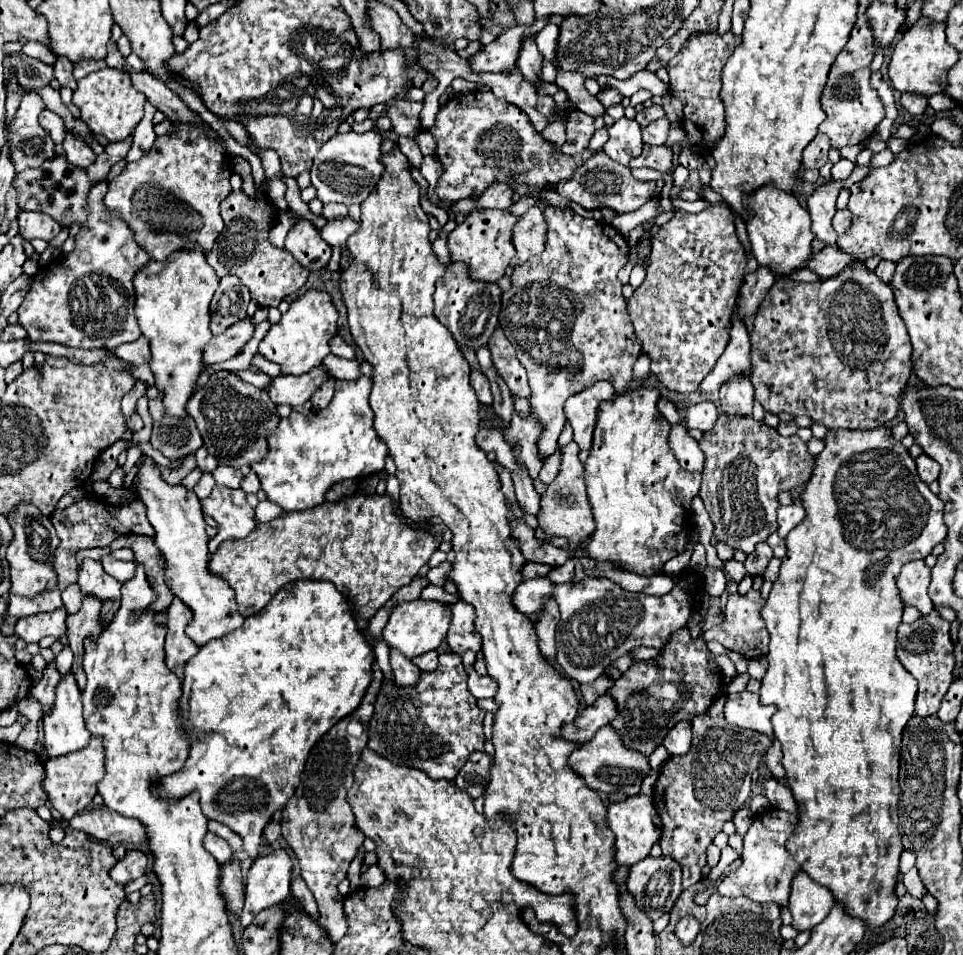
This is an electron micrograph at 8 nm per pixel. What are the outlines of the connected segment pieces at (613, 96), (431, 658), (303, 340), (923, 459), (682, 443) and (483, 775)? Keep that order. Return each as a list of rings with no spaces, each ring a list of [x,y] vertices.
[[[610,87],[610,89],[600,89],[600,93],[596,95],[598,97],[598,101],[602,103],[602,105],[616,105],[616,103],[620,103],[624,97],[620,95],[620,91],[618,89],[614,89],[614,87]]]
[[[428,651],[428,653],[422,653],[422,655],[416,655],[412,659],[412,663],[422,669],[422,671],[434,671],[438,667],[438,653],[436,651]]]
[[[310,289],[290,303],[290,309],[282,315],[278,325],[272,325],[266,337],[262,339],[258,353],[272,363],[282,367],[282,375],[302,375],[312,367],[318,367],[320,361],[330,353],[328,341],[338,333],[338,311],[332,303],[332,297],[326,291]]]
[[[928,455],[916,457],[916,469],[918,469],[918,477],[926,485],[930,485],[932,481],[938,479],[938,463],[934,463],[934,459],[930,459]]]
[[[672,425],[668,435],[668,445],[674,451],[678,463],[688,471],[702,471],[704,455],[698,451],[698,443],[688,435],[684,425]]]
[[[476,751],[474,755],[470,755],[470,759],[466,761],[466,765],[462,767],[462,771],[456,777],[456,785],[466,791],[470,797],[480,797],[484,795],[488,781],[490,781],[490,767],[492,767],[492,757],[488,753],[480,753]]]

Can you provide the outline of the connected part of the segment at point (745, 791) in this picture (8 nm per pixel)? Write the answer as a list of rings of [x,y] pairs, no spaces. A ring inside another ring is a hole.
[[[718,699],[708,713],[692,721],[692,749],[686,755],[672,755],[662,765],[654,785],[654,805],[662,817],[662,855],[680,863],[682,887],[690,887],[702,879],[700,871],[706,865],[706,847],[722,831],[722,825],[742,809],[750,795],[750,773],[770,747],[768,735],[730,727],[722,719],[722,707],[724,699]]]

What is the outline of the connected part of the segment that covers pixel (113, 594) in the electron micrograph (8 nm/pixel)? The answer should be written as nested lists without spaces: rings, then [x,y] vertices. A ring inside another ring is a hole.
[[[84,559],[84,563],[82,563],[78,585],[80,585],[82,595],[94,595],[100,601],[112,601],[114,603],[108,613],[100,615],[100,625],[106,627],[112,621],[114,613],[118,611],[122,585],[116,579],[110,579],[110,575],[106,575],[100,561],[90,561],[90,559]]]

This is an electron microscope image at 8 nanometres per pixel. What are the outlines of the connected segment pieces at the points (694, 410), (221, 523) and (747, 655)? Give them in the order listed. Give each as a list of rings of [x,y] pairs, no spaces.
[[[710,401],[692,405],[684,411],[684,423],[688,429],[700,429],[700,431],[710,431],[718,419],[718,411]]]
[[[216,485],[206,499],[200,499],[200,503],[204,513],[218,523],[218,533],[208,543],[212,553],[222,541],[230,537],[246,537],[256,527],[254,509],[248,505],[242,489]]]
[[[750,589],[746,595],[730,595],[728,597],[728,605],[726,605],[726,621],[718,627],[712,627],[704,633],[704,639],[710,641],[718,641],[722,643],[726,649],[740,653],[744,659],[756,659],[756,657],[764,657],[768,651],[768,641],[770,635],[766,631],[766,623],[760,617],[760,609],[764,607],[764,599],[760,595],[760,591]]]

